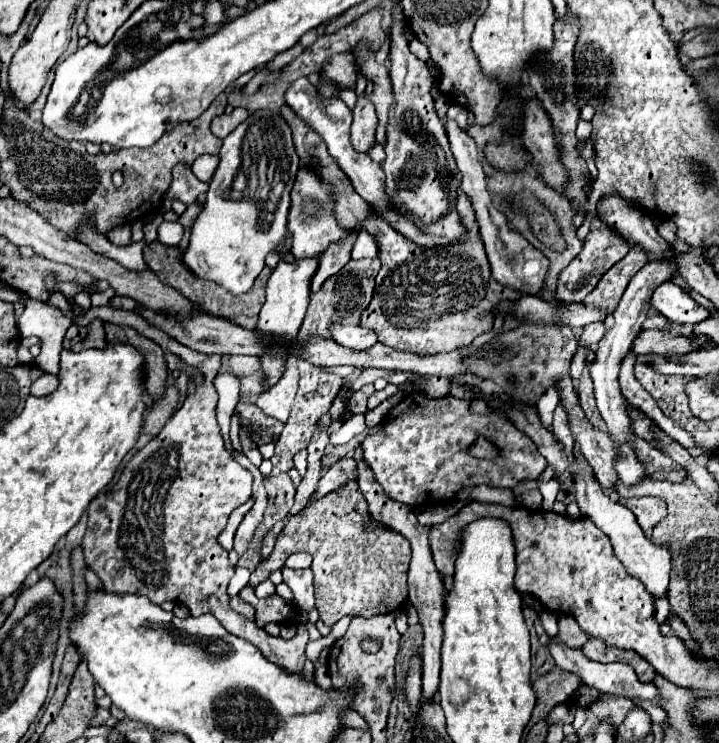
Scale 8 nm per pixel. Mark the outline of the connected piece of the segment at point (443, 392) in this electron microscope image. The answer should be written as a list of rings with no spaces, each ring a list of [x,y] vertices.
[[[430,376],[425,386],[429,398],[442,398],[450,393],[451,382],[448,378]]]

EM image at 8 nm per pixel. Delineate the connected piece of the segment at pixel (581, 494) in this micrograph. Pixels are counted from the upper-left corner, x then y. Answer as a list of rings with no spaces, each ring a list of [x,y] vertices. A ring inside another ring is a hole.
[[[573,454],[573,482],[575,482],[575,502],[581,508],[583,516],[589,516],[609,538],[615,550],[615,556],[623,562],[627,572],[635,578],[639,578],[649,594],[665,594],[669,586],[669,570],[671,570],[671,552],[667,544],[653,544],[649,538],[645,538],[643,530],[639,528],[633,512],[625,506],[621,506],[615,498],[603,492],[599,482],[593,476],[593,470],[589,466],[581,466],[577,456]]]

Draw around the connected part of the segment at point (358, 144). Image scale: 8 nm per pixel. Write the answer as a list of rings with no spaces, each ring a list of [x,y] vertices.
[[[361,96],[357,106],[353,108],[353,124],[351,124],[351,144],[357,152],[367,154],[375,146],[375,128],[377,116],[373,104]]]

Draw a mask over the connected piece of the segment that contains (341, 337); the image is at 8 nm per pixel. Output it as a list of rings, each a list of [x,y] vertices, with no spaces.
[[[333,324],[331,334],[333,334],[337,344],[341,344],[345,348],[351,348],[351,350],[367,350],[367,348],[377,344],[375,332],[371,332],[369,328],[361,328],[361,326]]]

